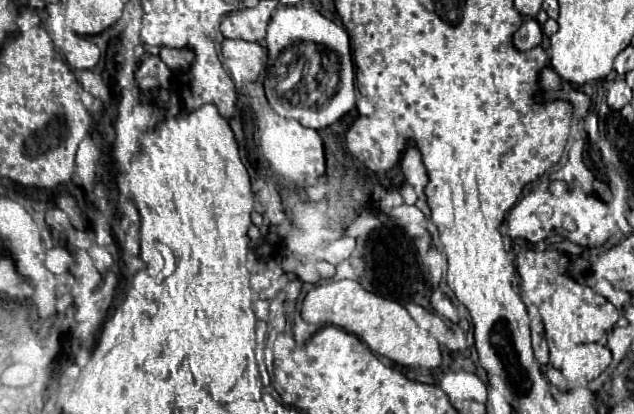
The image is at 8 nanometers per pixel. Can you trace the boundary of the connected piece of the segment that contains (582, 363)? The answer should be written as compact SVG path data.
M588 343L570 349L562 363L562 375L574 385L586 385L596 379L612 361L612 353L602 343Z

